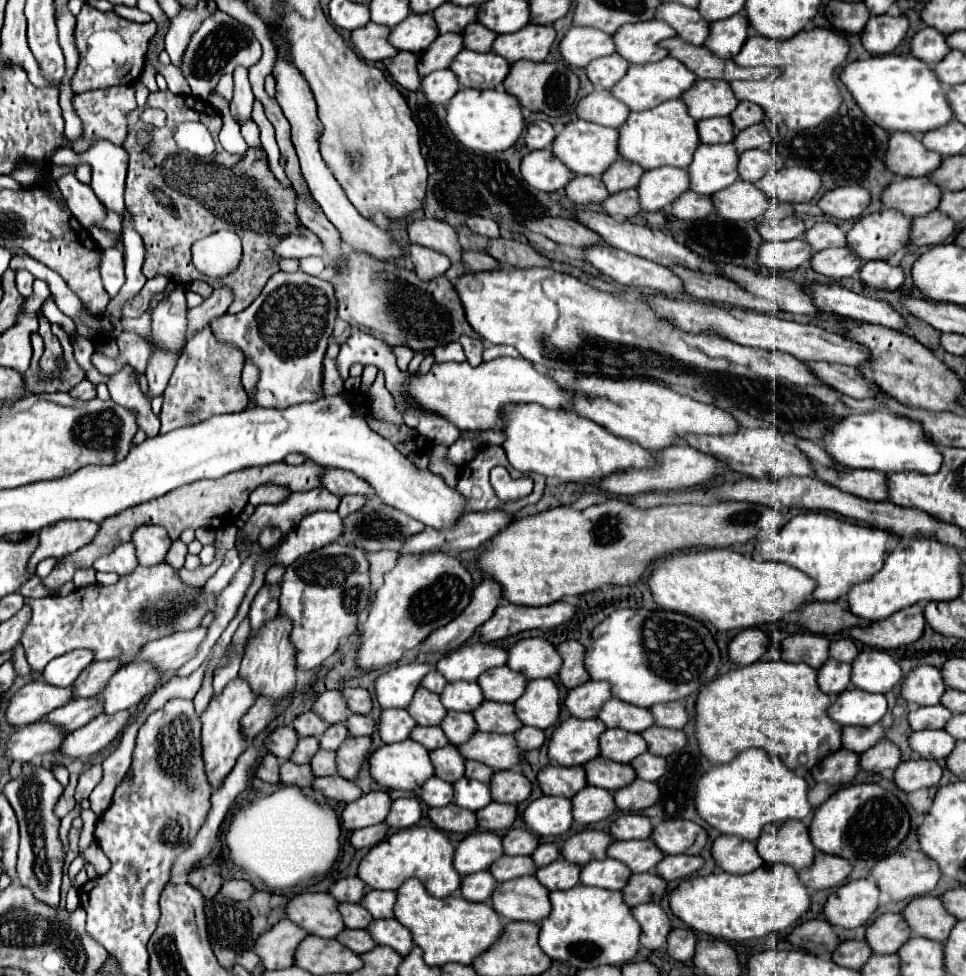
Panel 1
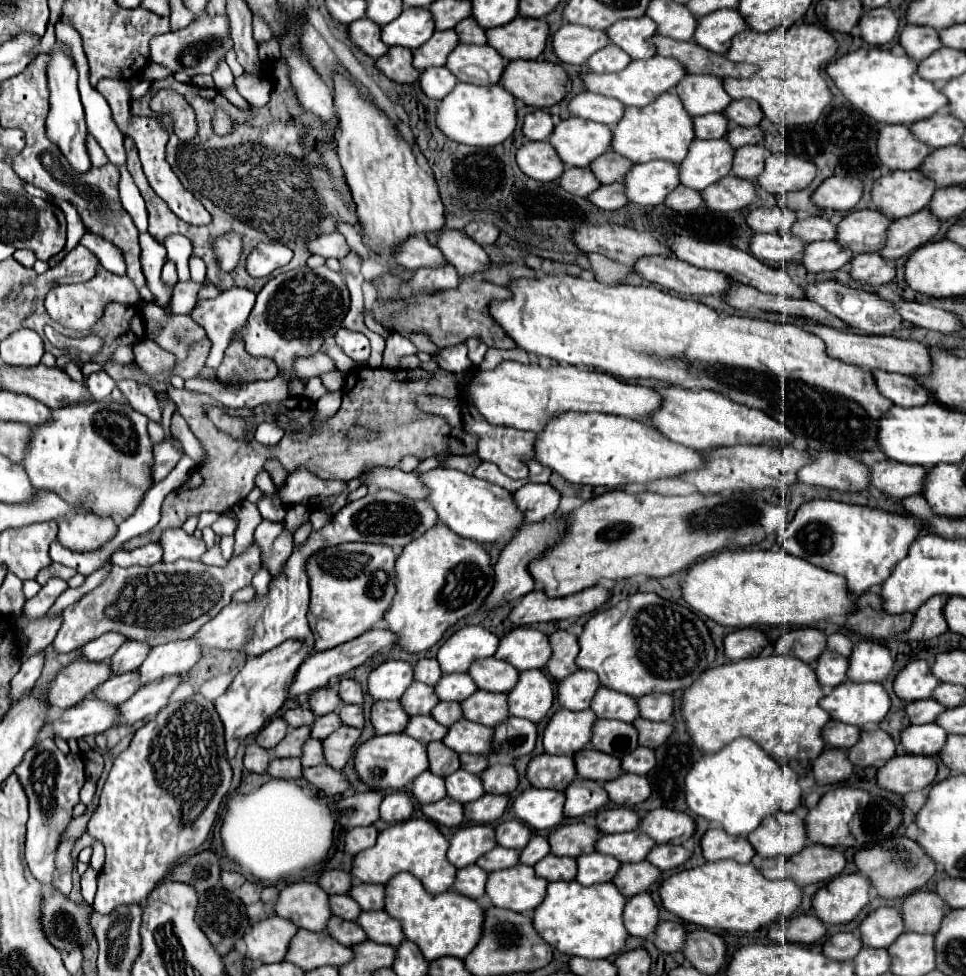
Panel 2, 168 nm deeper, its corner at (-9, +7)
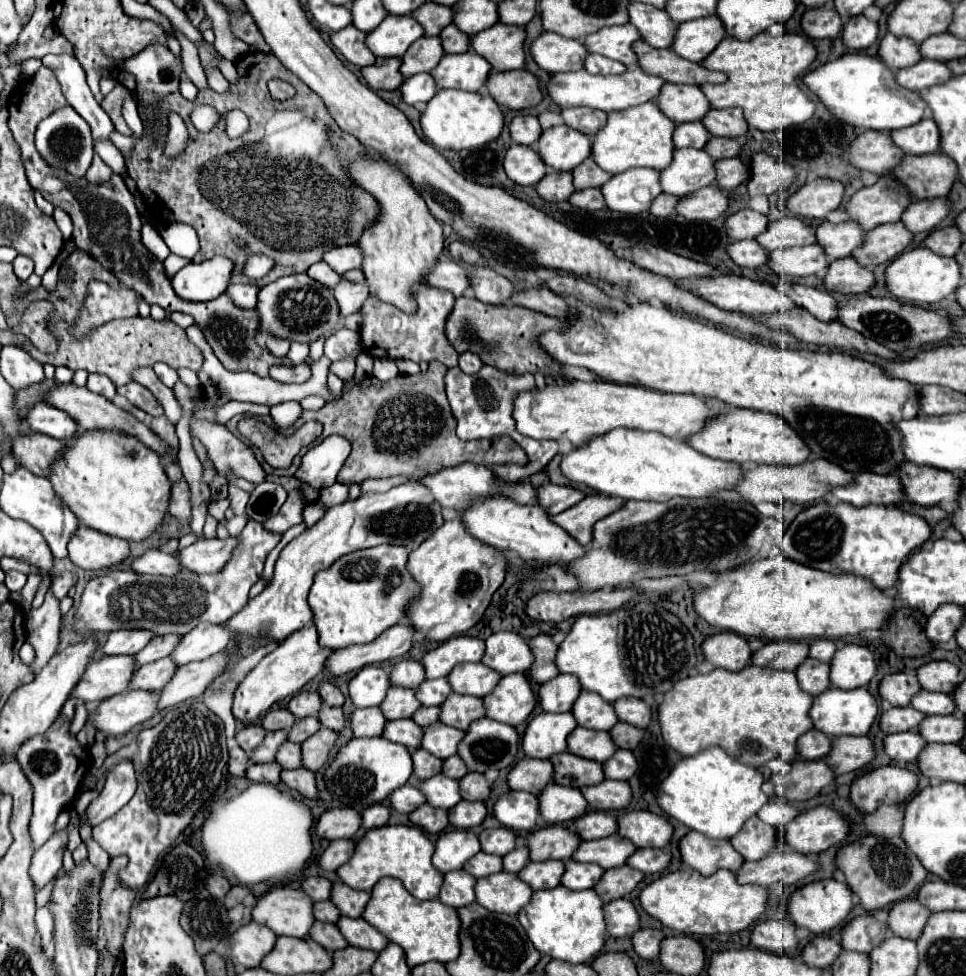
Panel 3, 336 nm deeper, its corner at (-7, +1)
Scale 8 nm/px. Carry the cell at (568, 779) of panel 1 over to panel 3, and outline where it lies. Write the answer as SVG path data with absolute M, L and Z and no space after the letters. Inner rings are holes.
M525 757L517 761L507 773L507 785L513 791L529 791L537 795L553 779L553 765L549 759L531 759Z

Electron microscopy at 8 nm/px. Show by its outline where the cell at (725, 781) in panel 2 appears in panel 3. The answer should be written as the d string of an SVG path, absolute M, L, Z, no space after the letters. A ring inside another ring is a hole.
M707 747L697 755L677 761L673 771L669 771L665 781L659 785L655 799L663 813L685 827L711 839L731 839L745 819L757 815L757 811L769 801L761 785L763 777L757 769L737 763L733 757L725 755L721 747Z

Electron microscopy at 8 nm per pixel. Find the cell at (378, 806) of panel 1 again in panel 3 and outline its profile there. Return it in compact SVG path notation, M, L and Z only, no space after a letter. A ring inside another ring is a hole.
M341 807L341 809L325 811L315 825L315 833L317 837L327 839L327 841L353 839L359 827L361 827L359 813L355 809Z

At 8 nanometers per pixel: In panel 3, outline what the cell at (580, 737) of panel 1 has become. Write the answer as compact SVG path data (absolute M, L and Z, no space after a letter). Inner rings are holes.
M539 713L521 737L521 749L527 757L549 759L549 755L567 749L567 735L577 727L571 713Z

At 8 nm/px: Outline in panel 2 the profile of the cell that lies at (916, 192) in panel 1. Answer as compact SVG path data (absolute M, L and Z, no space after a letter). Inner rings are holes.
M889 171L873 185L873 203L893 219L913 215L927 207L937 191L935 183L921 171Z

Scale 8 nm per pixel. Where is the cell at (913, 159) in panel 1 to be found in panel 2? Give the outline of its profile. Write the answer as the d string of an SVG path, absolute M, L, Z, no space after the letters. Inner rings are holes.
M883 125L879 133L879 159L887 169L919 169L931 147L919 141L907 125Z

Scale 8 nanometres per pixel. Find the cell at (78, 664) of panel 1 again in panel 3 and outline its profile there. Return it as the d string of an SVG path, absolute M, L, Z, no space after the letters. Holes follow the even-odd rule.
M121 629L113 631L107 637L107 643L101 645L101 651L105 655L135 655L155 637L153 631L147 629Z

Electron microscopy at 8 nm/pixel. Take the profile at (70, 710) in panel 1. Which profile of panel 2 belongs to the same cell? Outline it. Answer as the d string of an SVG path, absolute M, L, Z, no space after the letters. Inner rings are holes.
M135 671L127 673L127 675L119 675L119 677L109 677L103 685L99 685L91 697L109 703L109 705L121 705L123 701L127 701L137 689L139 689L139 677L135 677Z

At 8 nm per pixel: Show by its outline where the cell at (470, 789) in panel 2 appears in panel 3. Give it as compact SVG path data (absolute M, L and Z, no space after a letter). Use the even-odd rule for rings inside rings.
M435 775L433 779L417 781L417 789L425 795L425 803L439 809L449 809L457 801L461 801L461 795L457 793L457 781L445 779L443 775Z

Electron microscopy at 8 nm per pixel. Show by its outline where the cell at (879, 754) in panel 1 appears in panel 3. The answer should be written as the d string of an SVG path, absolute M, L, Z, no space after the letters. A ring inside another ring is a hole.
M835 737L825 761L835 775L857 771L875 757L873 743L867 737Z

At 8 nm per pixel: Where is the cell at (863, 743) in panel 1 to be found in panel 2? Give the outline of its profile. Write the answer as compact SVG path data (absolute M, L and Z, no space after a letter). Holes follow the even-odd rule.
M829 721L827 729L823 729L823 739L831 747L851 749L859 741L861 731L863 729L857 727L857 725L847 725L847 723L841 723L841 721Z

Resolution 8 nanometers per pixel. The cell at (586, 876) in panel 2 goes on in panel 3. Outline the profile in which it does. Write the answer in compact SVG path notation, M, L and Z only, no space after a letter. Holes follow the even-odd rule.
M567 861L565 863L565 873L561 877L561 885L573 891L581 889L591 889L603 875L603 869L597 867L595 863L577 863L577 861Z

